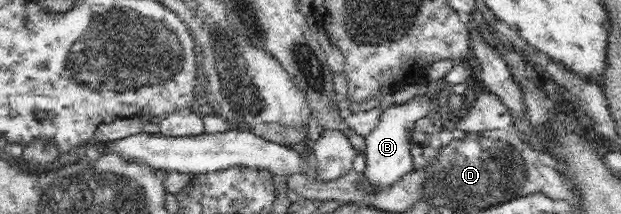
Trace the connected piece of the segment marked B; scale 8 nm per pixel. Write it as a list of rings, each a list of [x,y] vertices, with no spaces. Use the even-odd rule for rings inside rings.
[[[424,96],[416,97],[406,104],[392,104],[385,108],[378,127],[365,137],[366,167],[362,173],[360,192],[364,192],[366,198],[375,198],[378,192],[392,187],[399,179],[412,172],[412,157],[409,153],[411,142],[408,142],[406,131],[427,114],[430,114],[430,104]]]

